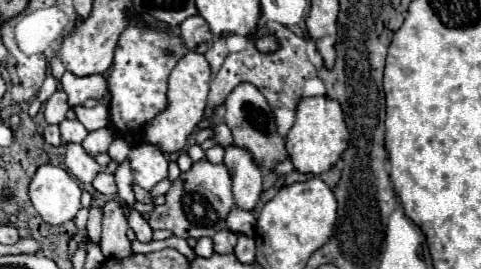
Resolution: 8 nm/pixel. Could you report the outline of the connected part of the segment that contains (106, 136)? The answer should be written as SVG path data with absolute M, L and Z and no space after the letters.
M99 128L95 132L91 132L85 140L83 140L83 148L87 150L87 154L95 156L99 152L105 152L113 142L113 134L109 128Z

